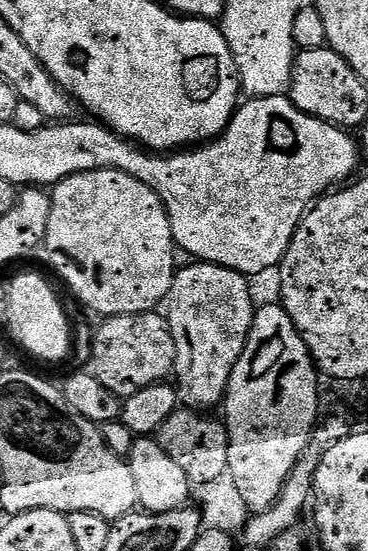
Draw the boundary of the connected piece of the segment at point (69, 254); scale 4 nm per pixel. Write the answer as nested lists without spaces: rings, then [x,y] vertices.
[[[92,170],[64,178],[52,187],[51,197],[53,208],[43,250],[49,253],[58,276],[87,309],[100,316],[148,314],[168,299],[175,273],[175,243],[167,208],[150,186],[121,170]]]

